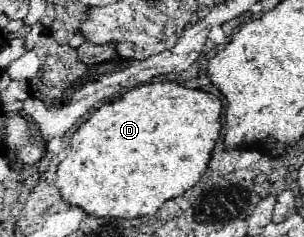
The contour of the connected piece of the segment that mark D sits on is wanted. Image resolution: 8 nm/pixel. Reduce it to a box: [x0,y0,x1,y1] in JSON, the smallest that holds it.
[56,81,222,219]

